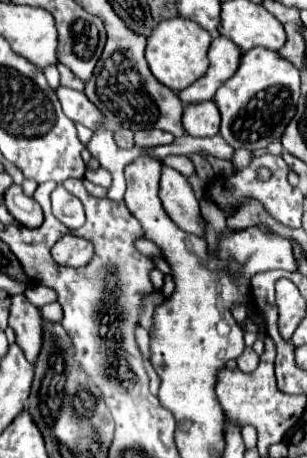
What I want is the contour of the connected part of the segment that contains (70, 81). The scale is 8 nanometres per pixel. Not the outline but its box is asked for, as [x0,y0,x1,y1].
[56,63,84,91]

